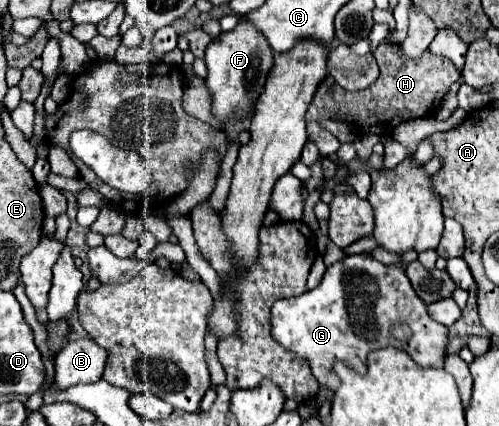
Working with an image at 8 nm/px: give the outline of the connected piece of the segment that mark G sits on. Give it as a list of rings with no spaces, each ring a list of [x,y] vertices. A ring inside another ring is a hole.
[[[360,253],[360,255],[350,255],[344,257],[342,261],[330,265],[324,273],[322,283],[312,289],[306,291],[304,295],[298,297],[290,297],[290,299],[280,299],[272,305],[270,311],[270,325],[272,325],[272,337],[288,351],[296,353],[298,357],[306,359],[314,377],[318,379],[320,385],[328,385],[330,389],[338,387],[338,379],[332,371],[332,363],[334,361],[346,361],[352,363],[352,367],[356,367],[356,371],[364,373],[366,369],[366,355],[374,349],[382,349],[382,347],[398,347],[404,349],[420,367],[442,367],[444,359],[446,359],[446,343],[448,343],[448,327],[436,323],[428,311],[426,311],[426,303],[414,293],[406,271],[400,265],[382,265],[380,261],[376,261],[372,255],[368,253]],[[394,325],[406,325],[410,327],[412,335],[406,341],[400,341],[392,335],[392,327]]]

